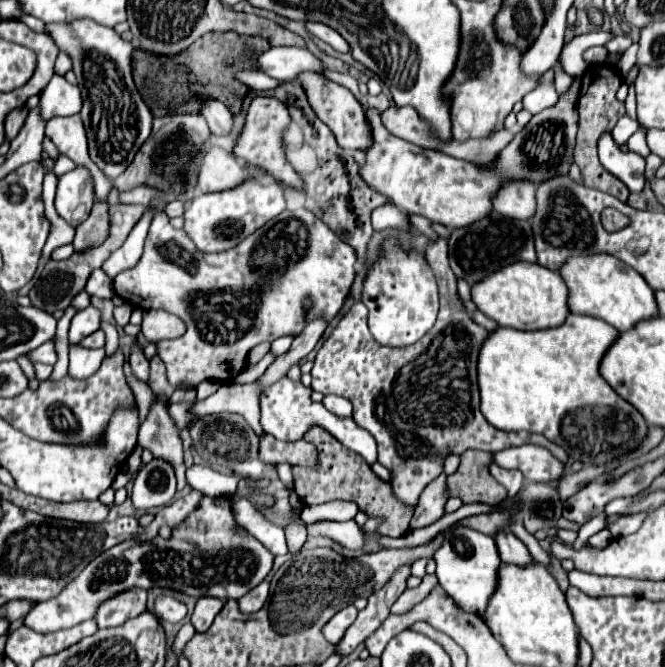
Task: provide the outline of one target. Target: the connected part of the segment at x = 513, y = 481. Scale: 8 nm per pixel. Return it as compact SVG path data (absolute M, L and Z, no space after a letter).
M491 464L489 470L491 470L493 478L507 488L507 498L515 498L515 494L517 494L517 492L521 490L521 486L523 486L523 474L517 472L517 470L499 468L497 464Z

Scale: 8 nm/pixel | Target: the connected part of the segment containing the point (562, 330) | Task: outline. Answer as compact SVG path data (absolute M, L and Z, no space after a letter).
M569 314L561 326L549 330L523 332L499 326L489 332L477 360L481 412L485 420L507 432L539 432L565 448L571 458L587 464L605 464L617 456L633 452L647 436L647 424L643 416L637 414L629 402L619 398L619 394L615 394L615 390L611 390L599 374L599 362L607 348L615 342L617 334L619 332L607 322L583 314Z

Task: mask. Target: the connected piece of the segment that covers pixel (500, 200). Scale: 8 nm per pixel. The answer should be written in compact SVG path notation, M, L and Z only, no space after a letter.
M507 180L493 194L493 210L509 218L529 220L535 212L535 184Z

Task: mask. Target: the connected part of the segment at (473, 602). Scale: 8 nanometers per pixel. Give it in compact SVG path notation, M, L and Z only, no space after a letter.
M457 526L445 534L445 542L433 554L437 564L437 578L441 588L461 606L465 612L473 612L483 616L487 602L497 586L497 570L501 566L501 558L495 546L495 540L487 534L481 534L467 526Z

